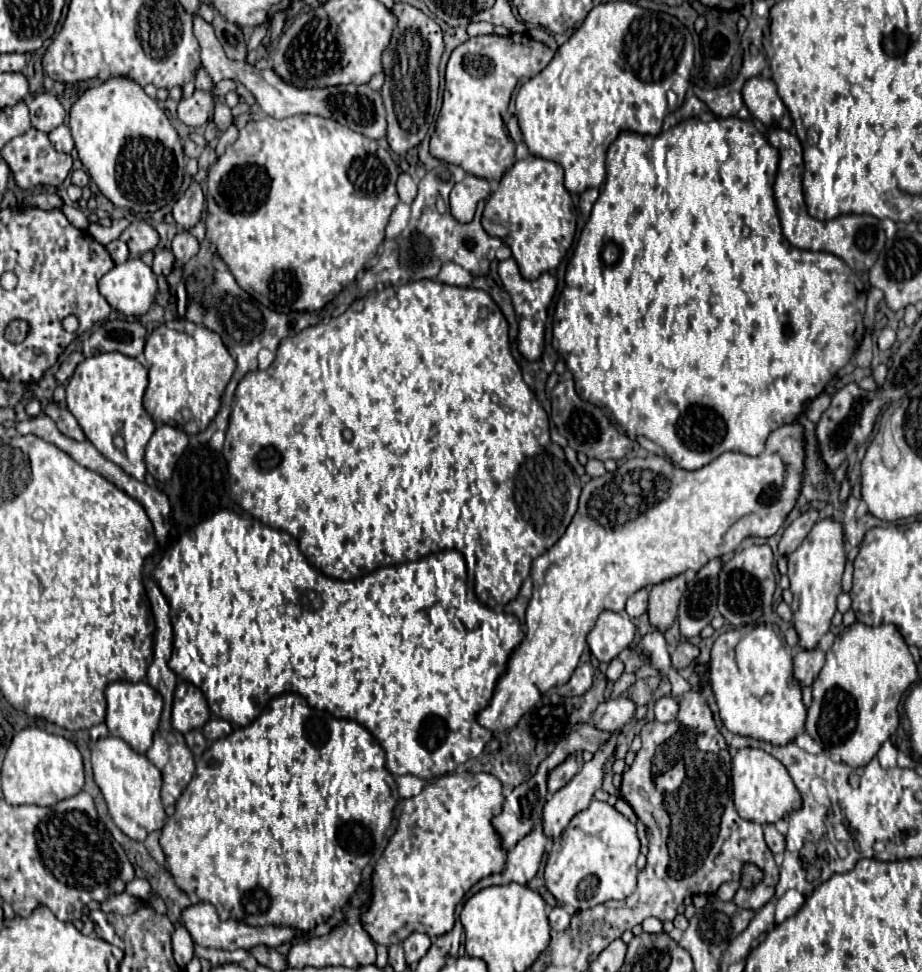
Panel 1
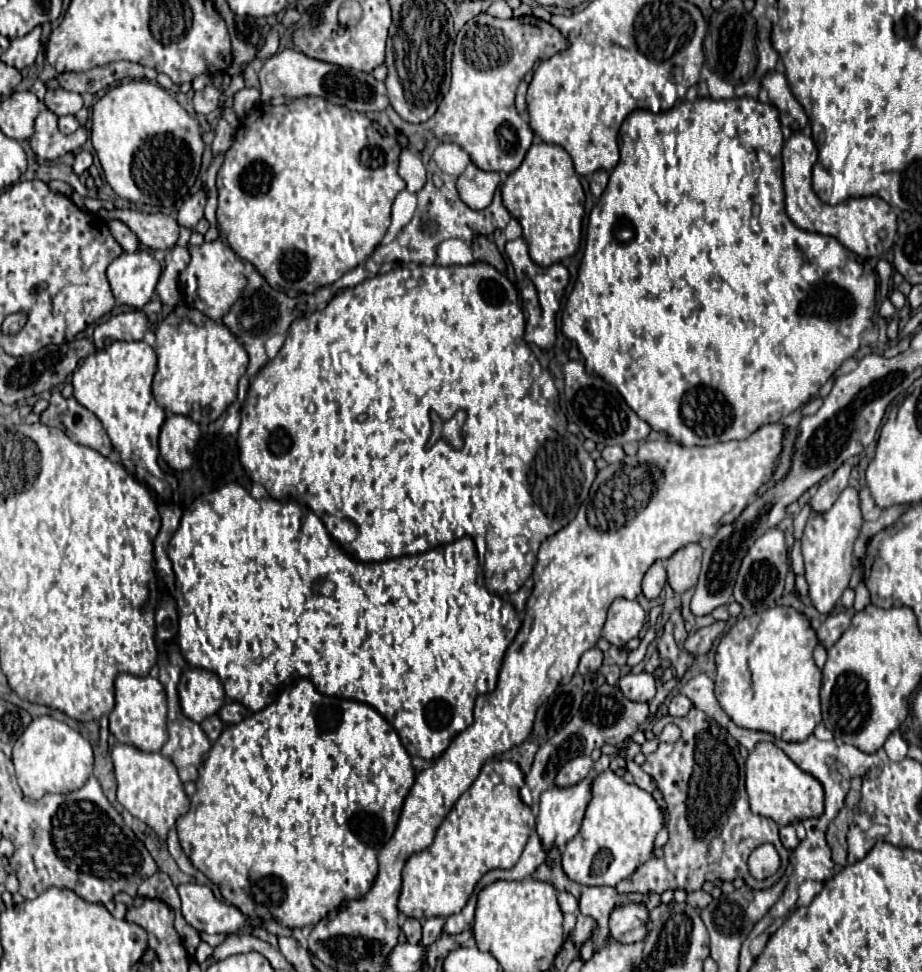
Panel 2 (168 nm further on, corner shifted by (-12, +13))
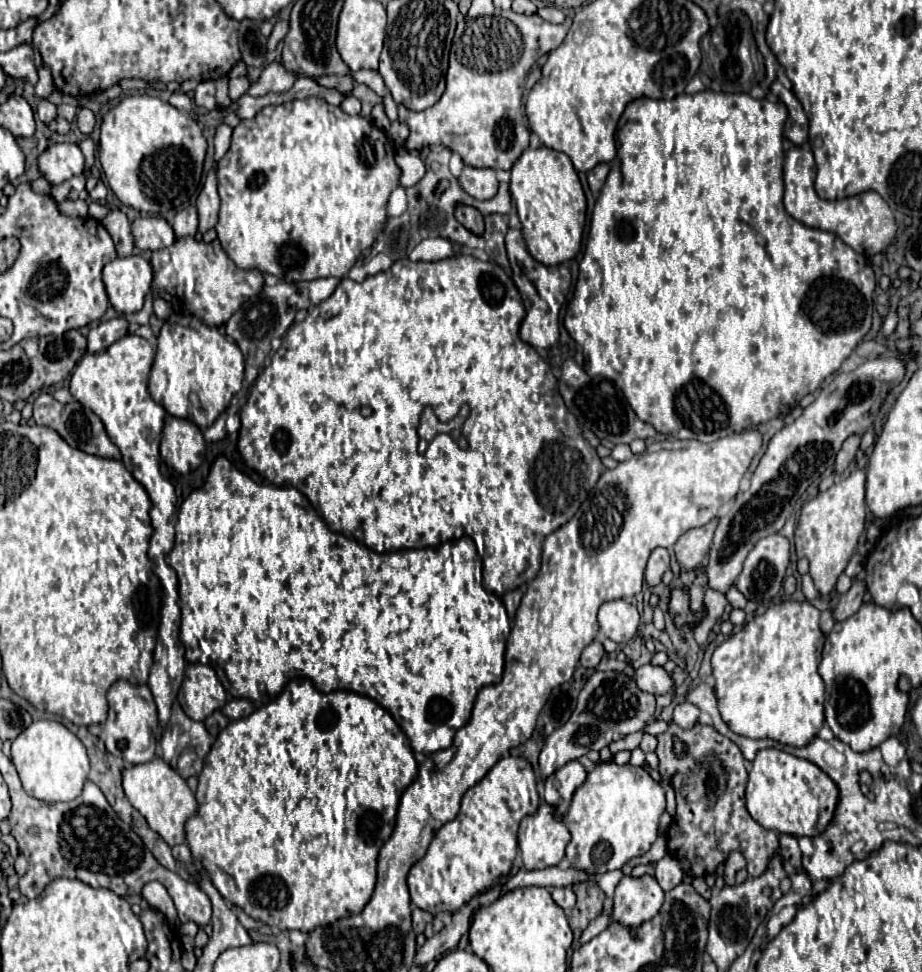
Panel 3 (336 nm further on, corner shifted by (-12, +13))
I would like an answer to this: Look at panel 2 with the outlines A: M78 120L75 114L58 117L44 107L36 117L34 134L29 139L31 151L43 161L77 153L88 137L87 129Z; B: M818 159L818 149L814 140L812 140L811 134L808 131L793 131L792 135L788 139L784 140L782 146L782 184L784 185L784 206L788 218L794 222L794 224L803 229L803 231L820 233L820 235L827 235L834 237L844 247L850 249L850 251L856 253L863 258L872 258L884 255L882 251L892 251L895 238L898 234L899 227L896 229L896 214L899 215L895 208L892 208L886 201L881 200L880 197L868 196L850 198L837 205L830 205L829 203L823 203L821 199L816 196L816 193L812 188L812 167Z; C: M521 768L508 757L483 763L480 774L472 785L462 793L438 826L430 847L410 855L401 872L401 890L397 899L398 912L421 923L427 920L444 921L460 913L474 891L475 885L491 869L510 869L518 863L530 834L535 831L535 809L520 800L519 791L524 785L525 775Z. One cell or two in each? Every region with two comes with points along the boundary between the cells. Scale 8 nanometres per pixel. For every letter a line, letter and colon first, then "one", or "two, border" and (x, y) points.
A: two, border (59, 117), (57, 126), (61, 132), (66, 134), (74, 132), (80, 126), (83, 126)
B: one
C: one

